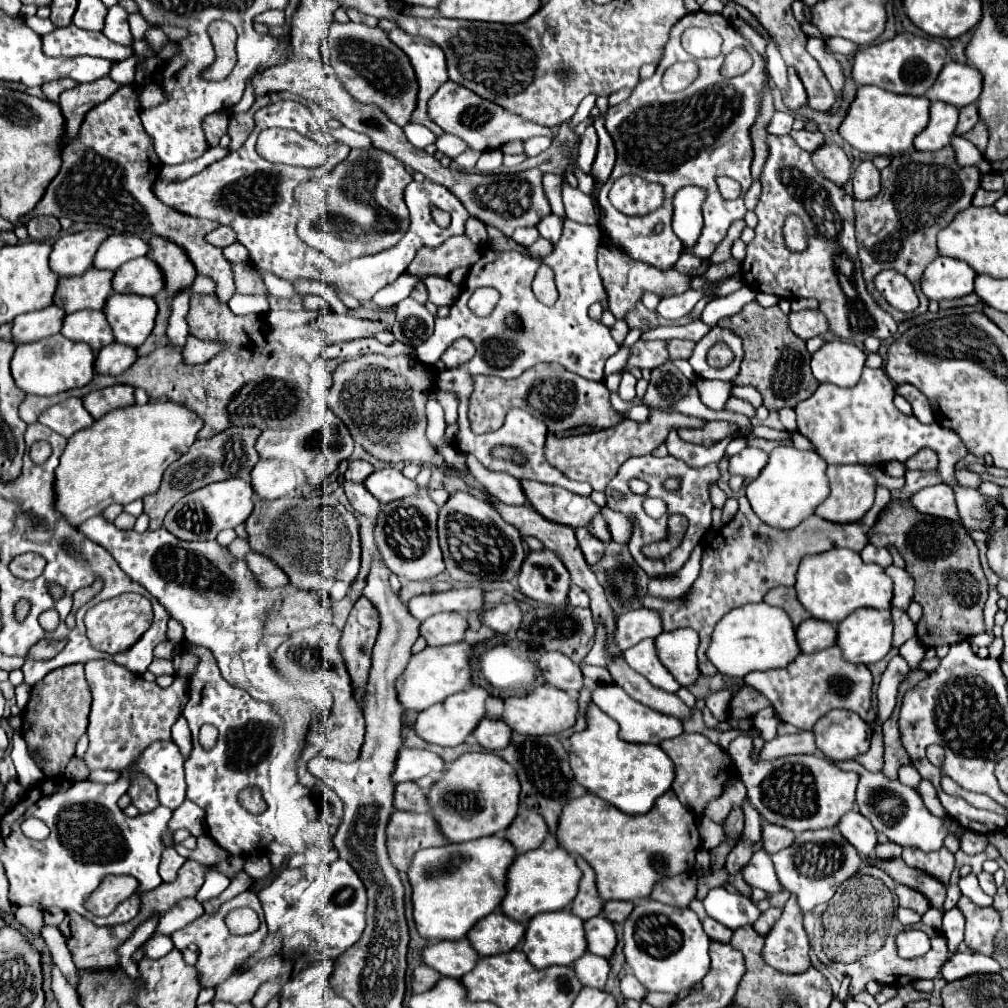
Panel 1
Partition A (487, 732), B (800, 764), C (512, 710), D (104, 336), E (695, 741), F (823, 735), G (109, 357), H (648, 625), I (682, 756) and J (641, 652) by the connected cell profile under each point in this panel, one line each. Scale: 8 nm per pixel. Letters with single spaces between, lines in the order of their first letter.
A
B
C
D
E I
F
G
H
J

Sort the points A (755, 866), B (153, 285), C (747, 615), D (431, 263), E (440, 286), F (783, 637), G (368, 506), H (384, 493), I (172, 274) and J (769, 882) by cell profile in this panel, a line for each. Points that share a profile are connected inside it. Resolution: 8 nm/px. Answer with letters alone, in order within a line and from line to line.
A J
B
C F
D
E
G
H
I

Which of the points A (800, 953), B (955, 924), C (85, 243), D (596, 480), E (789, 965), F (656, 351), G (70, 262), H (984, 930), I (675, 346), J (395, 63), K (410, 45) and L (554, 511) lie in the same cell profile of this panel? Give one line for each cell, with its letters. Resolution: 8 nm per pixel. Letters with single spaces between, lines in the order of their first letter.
A E
B
C G
D
F
H
I
J
K
L

